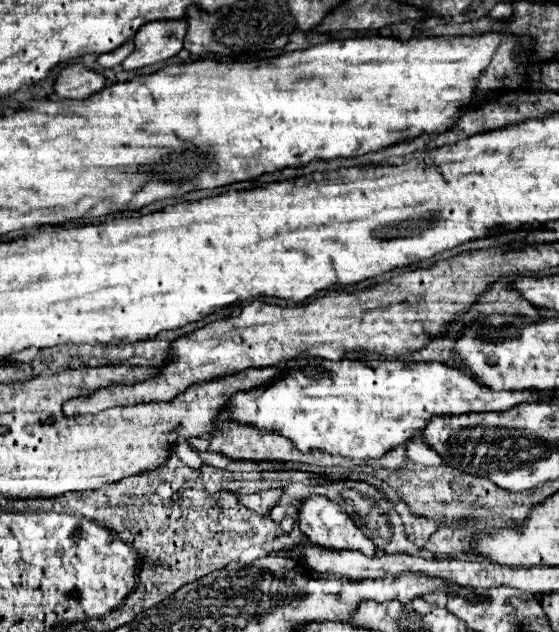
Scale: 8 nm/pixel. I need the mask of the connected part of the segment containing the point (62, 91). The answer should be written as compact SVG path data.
M73 62L65 68L59 70L55 84L53 84L53 92L59 98L89 98L93 92L101 90L105 86L105 78L89 68L85 68L79 62Z

